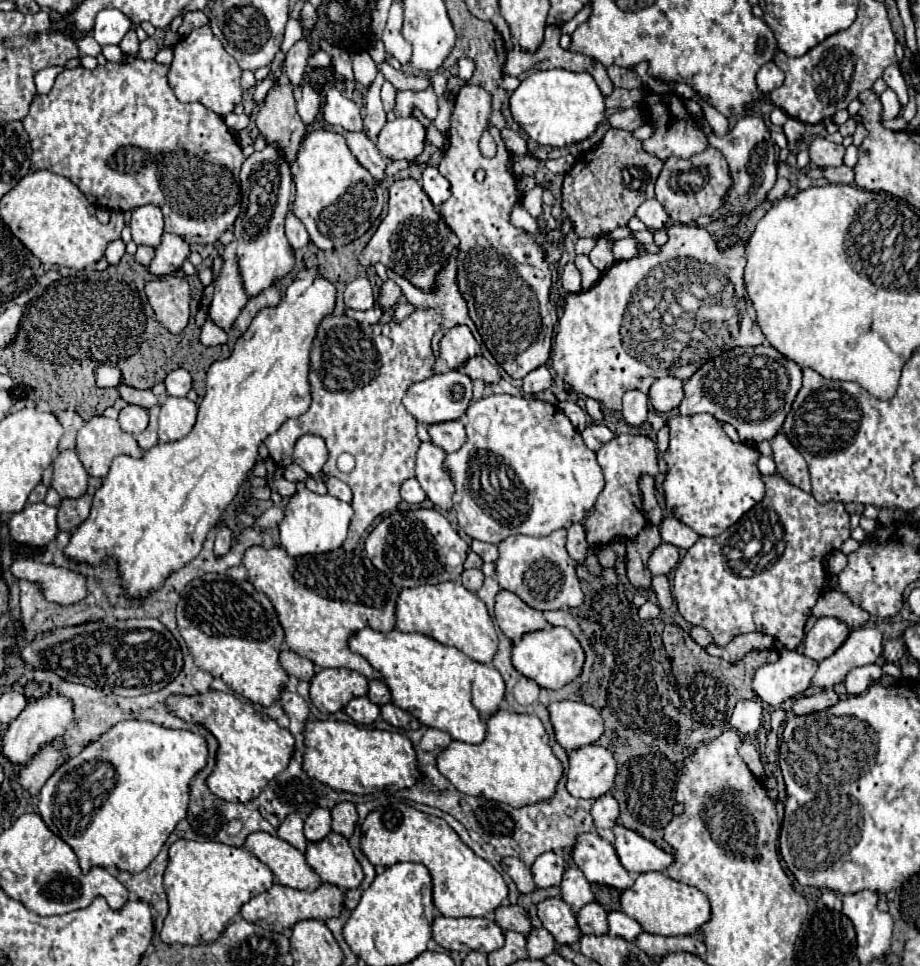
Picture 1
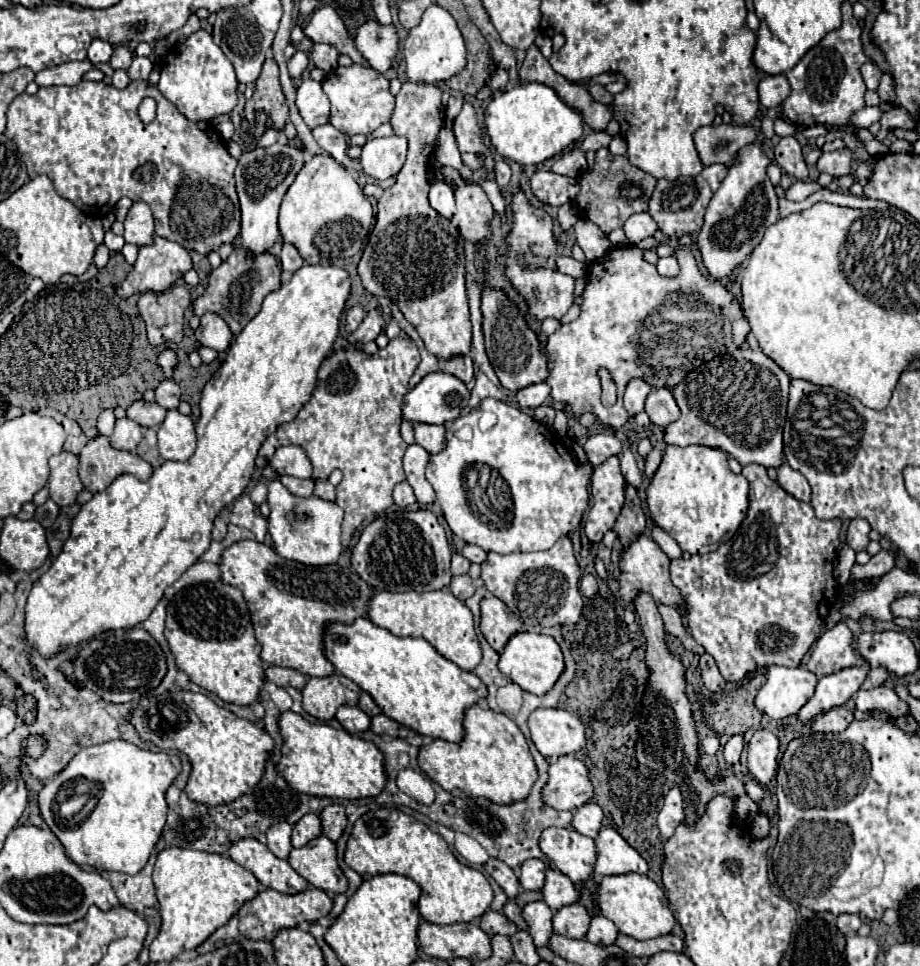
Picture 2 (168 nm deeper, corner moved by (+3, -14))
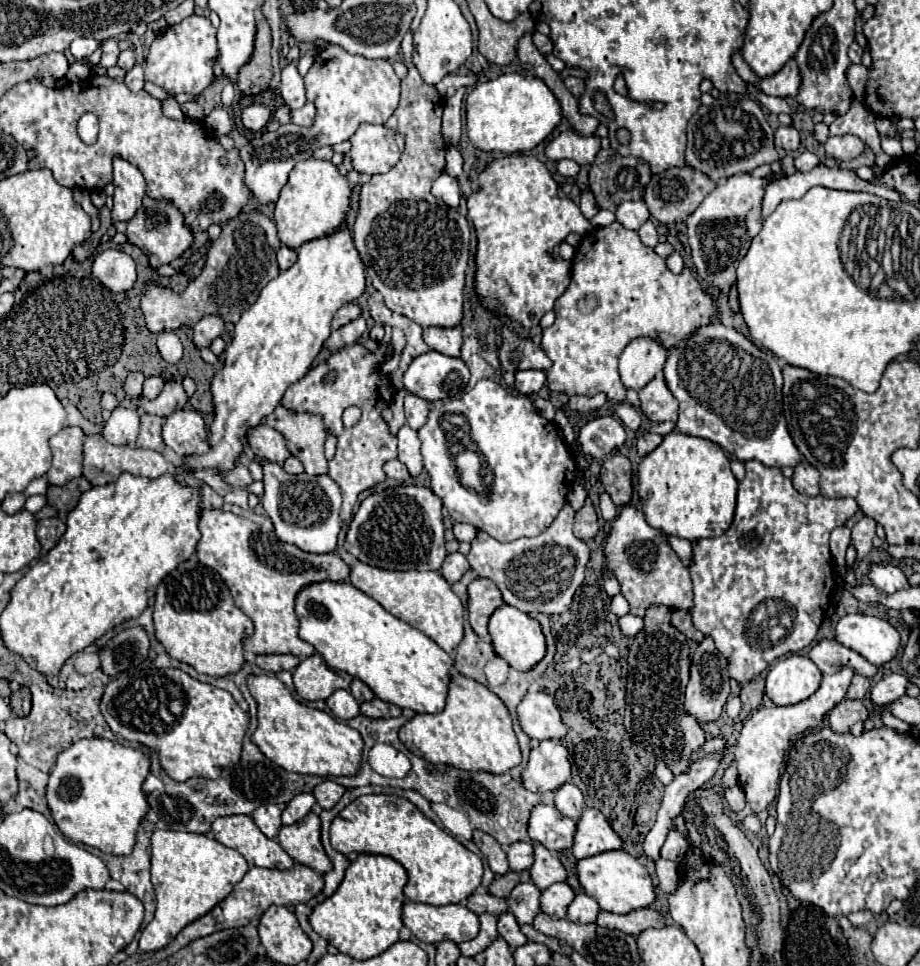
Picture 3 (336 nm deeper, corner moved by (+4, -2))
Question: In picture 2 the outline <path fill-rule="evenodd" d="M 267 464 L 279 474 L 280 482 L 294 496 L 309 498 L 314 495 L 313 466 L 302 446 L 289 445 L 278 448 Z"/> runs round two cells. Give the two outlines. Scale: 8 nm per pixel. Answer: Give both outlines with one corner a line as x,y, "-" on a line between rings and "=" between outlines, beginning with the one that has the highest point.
300,445
282,446
275,451
274,457
267,461
279,476
313,479
313,466
306,450
=
282,475
279,476
280,482
294,496
309,498
314,495
315,479
294,478
294,476

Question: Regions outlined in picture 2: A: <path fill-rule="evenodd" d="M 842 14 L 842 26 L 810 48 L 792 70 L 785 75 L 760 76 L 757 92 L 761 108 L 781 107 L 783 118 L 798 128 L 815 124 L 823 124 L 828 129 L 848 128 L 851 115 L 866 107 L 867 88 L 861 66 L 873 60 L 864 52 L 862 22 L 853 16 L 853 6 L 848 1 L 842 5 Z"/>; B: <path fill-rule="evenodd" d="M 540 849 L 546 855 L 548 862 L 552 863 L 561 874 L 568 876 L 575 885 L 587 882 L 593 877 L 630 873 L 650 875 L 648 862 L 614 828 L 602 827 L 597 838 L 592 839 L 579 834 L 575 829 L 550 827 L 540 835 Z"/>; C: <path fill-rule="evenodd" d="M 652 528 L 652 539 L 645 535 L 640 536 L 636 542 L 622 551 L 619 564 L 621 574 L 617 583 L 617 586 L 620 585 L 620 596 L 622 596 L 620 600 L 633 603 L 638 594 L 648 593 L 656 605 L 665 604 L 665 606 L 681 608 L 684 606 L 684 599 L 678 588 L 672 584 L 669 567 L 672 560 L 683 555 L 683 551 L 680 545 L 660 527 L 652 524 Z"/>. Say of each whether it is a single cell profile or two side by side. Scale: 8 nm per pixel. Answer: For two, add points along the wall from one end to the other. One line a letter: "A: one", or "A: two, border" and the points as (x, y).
A: two, border (785, 75), (790, 90), (781, 102), (781, 106)
B: two, border (595, 839), (596, 858), (593, 866), (593, 874), (595, 876)
C: two, border (652, 539), (662, 550), (670, 561)

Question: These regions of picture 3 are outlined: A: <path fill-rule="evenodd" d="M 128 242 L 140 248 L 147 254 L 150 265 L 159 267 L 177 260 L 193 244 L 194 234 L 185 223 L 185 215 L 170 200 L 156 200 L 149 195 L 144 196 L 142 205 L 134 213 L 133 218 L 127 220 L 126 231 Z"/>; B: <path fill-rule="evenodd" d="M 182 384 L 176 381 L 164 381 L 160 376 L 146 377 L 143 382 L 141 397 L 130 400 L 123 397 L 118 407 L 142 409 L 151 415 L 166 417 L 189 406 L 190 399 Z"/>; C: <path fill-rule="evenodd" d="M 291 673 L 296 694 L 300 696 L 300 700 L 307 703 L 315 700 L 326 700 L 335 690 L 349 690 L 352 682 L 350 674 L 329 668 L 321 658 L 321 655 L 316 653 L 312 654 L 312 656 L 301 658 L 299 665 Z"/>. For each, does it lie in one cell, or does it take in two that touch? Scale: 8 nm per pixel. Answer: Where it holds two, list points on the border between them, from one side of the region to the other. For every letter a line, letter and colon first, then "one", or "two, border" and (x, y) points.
A: one
B: two, border (166, 381), (162, 390), (152, 399), (141, 397)
C: one

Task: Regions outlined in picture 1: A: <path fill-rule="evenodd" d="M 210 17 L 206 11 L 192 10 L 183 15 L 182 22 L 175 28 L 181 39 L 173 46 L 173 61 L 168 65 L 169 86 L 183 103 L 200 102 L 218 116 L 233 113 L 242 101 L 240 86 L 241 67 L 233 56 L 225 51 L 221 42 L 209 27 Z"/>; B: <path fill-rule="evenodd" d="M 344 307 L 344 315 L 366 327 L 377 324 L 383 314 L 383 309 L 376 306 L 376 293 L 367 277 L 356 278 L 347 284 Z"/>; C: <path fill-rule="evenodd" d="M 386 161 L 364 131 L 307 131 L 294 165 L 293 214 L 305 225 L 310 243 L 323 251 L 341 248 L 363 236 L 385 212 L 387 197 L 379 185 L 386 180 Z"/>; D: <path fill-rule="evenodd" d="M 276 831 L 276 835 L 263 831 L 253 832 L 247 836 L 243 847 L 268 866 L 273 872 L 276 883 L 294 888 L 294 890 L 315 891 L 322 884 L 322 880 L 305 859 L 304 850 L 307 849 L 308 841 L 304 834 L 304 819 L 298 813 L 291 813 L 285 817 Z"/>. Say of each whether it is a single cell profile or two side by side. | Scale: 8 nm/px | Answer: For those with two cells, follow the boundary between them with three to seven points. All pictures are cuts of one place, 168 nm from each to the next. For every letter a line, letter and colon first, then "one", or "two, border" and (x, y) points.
A: two, border (208, 25), (195, 27), (181, 37)
B: two, border (375, 306), (365, 310), (345, 307)
C: two, border (339, 130), (350, 153), (379, 182)
D: two, border (275, 835), (284, 839), (303, 853)

